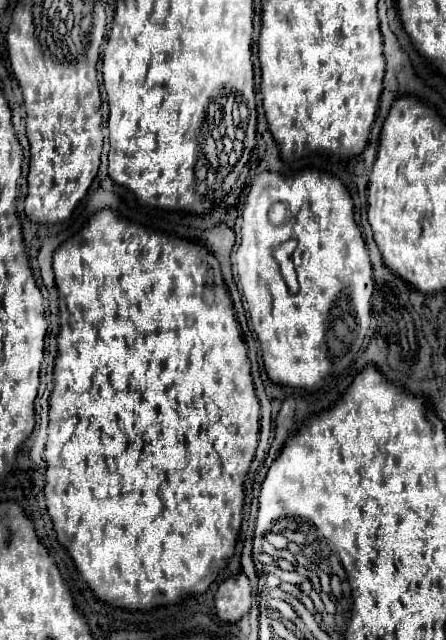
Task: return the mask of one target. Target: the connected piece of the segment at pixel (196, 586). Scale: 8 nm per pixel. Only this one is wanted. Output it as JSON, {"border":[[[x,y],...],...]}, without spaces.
{"border":[[[110,209],[98,211],[90,223],[79,232],[78,239],[66,241],[54,255],[54,275],[56,275],[56,285],[60,293],[60,335],[58,335],[58,357],[56,357],[56,367],[54,367],[54,391],[50,395],[50,425],[48,425],[48,439],[46,439],[46,485],[44,485],[44,497],[46,497],[46,507],[48,515],[52,519],[56,537],[60,545],[70,553],[78,575],[86,583],[86,587],[94,593],[94,597],[102,603],[108,603],[112,607],[120,607],[126,611],[152,611],[156,607],[166,607],[178,603],[186,595],[198,595],[204,593],[220,575],[220,571],[228,565],[228,559],[236,551],[236,541],[242,525],[242,507],[244,507],[244,477],[250,469],[250,463],[254,459],[256,447],[258,447],[258,433],[260,433],[260,403],[254,395],[254,383],[250,375],[250,363],[248,363],[248,349],[246,343],[240,335],[240,327],[234,315],[234,305],[228,295],[228,289],[224,285],[220,265],[216,257],[202,245],[190,243],[186,239],[180,239],[163,233],[156,233],[142,226],[129,222],[118,213]]]}

